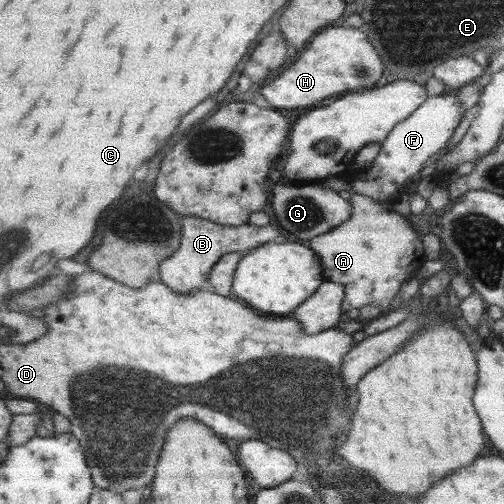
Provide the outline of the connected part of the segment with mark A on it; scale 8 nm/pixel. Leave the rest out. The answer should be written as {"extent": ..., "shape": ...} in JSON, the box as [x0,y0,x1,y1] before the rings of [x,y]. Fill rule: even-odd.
{"extent":[305,193,427,319],"shape":[[[357,193],[350,194],[348,201],[349,218],[305,242],[320,262],[323,281],[342,286],[344,295],[339,307],[342,319],[350,309],[361,306],[388,308],[399,286],[413,278],[427,261],[421,236],[403,215],[388,209],[388,203],[381,204]]]}

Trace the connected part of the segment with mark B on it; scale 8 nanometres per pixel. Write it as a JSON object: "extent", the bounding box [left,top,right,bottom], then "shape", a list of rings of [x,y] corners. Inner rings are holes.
{"extent":[158,216,284,294],"shape":[[[196,216],[182,218],[181,247],[173,257],[161,262],[161,271],[158,277],[177,294],[192,294],[192,292],[197,292],[200,287],[207,287],[209,272],[225,254],[245,250],[251,251],[255,247],[259,247],[259,244],[268,243],[284,234],[274,223],[256,226],[247,222],[239,226],[223,226]]]}

